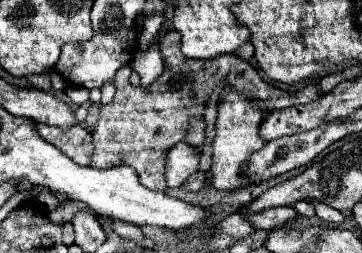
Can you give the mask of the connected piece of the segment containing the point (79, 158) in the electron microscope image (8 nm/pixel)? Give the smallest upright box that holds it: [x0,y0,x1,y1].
[34,122,92,166]

